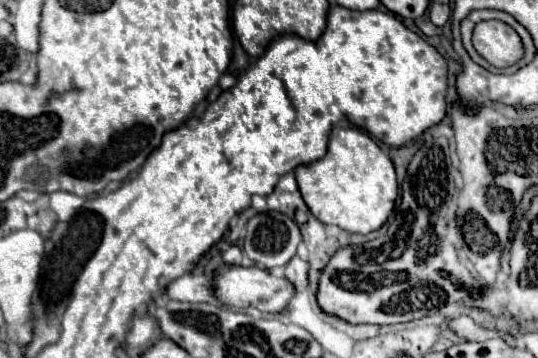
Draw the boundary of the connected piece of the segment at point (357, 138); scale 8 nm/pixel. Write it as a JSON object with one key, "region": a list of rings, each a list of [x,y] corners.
{"region":[[[354,126],[333,128],[327,154],[313,164],[297,166],[295,176],[311,214],[323,224],[333,224],[347,232],[375,232],[395,208],[399,184],[393,162],[369,134]]]}

